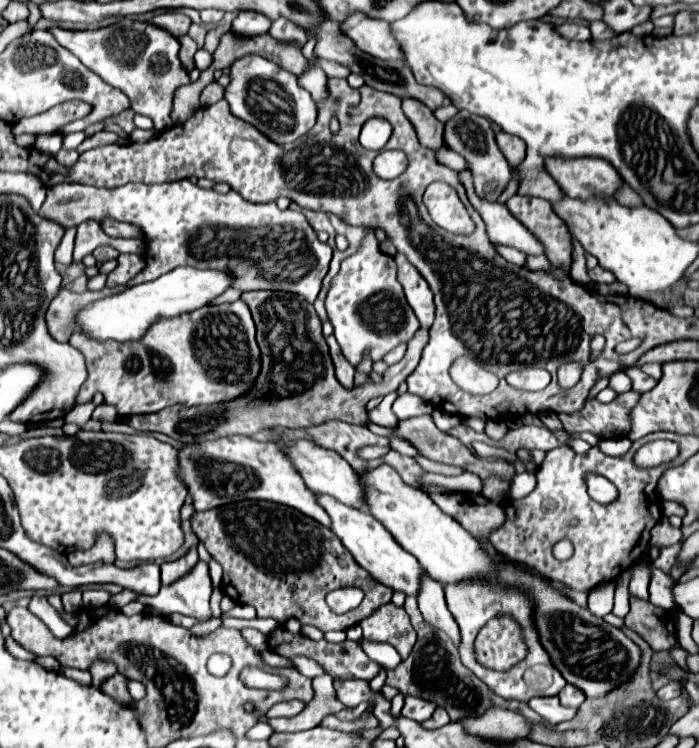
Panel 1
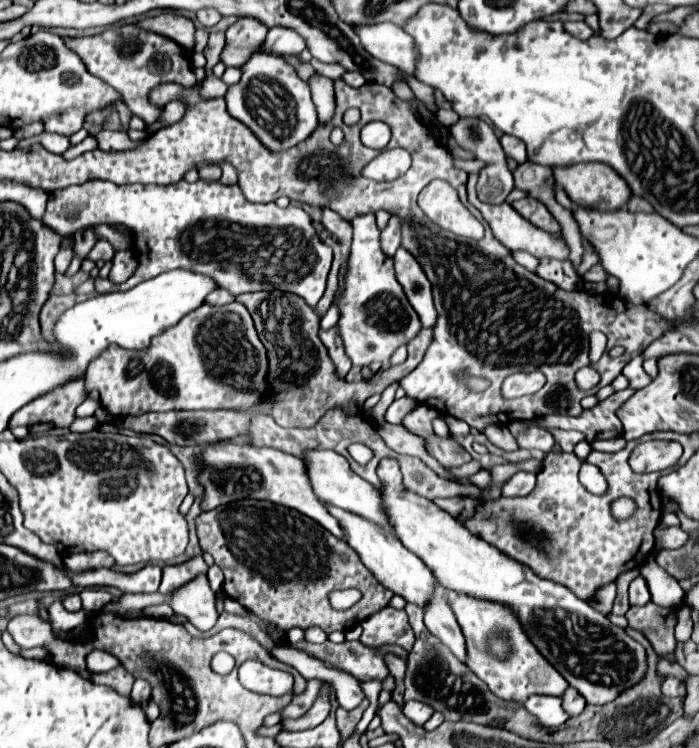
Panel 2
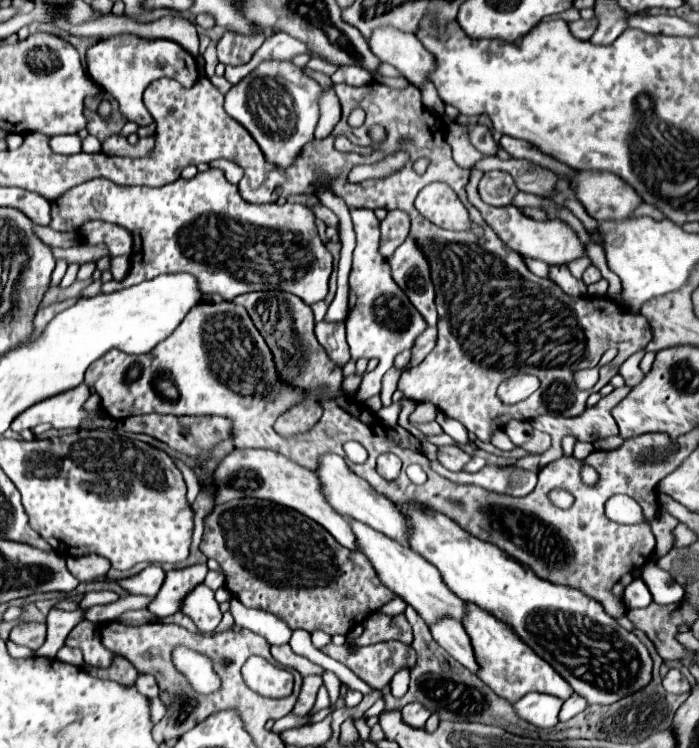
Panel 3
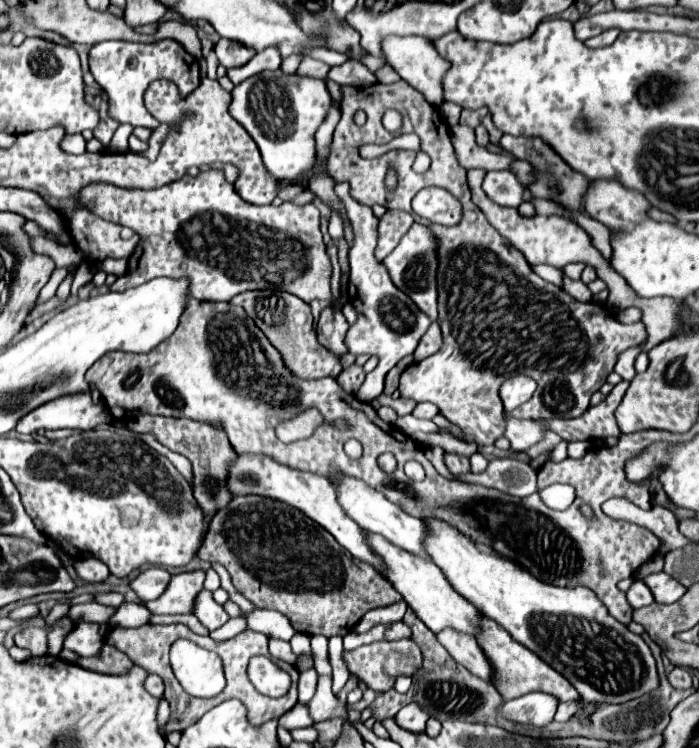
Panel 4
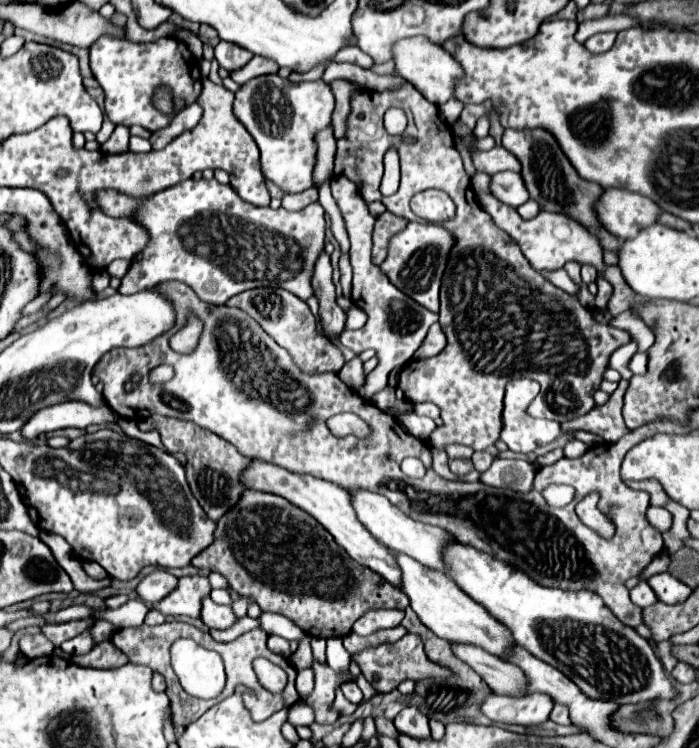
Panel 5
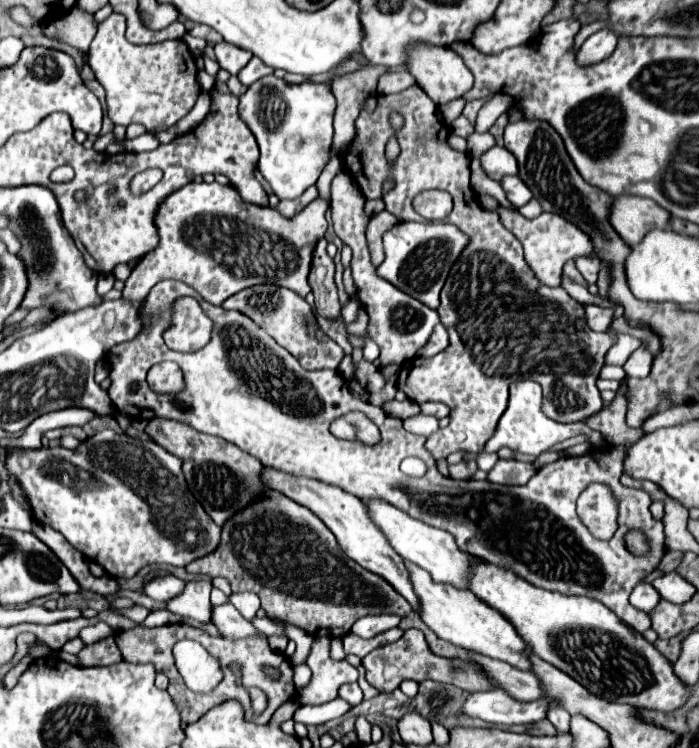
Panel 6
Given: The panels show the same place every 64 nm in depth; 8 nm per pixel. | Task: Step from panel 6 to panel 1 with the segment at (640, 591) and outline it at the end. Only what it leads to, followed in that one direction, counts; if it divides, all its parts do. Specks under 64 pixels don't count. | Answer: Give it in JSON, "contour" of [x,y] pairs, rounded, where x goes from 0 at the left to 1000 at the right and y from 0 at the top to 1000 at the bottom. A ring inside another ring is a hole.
{"contour":[[[924,751],[910,754],[901,759],[904,762],[904,775],[901,775],[901,794],[916,802],[927,802],[927,778],[930,778],[930,765],[924,759]]]}

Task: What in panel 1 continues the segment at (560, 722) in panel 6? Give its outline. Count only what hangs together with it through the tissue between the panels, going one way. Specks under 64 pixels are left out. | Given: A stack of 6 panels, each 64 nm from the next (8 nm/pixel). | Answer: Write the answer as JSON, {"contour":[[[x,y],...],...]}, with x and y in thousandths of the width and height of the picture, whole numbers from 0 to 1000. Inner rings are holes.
{"contour":[[[810,914],[801,928],[798,928],[804,944],[813,944],[813,947],[830,947],[830,941],[835,939],[835,928],[830,922],[824,922],[824,917],[818,914]]]}

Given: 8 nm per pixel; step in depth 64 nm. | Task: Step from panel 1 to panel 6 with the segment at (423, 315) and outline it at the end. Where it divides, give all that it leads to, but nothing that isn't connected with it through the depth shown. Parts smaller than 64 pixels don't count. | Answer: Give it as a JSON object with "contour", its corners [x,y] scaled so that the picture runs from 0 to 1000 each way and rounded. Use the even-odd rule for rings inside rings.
{"contour":[[[569,297],[549,313],[546,321],[552,345],[538,358],[541,369],[612,412],[627,412],[627,393],[644,366],[644,358],[670,329],[670,316],[649,299],[638,297]]]}

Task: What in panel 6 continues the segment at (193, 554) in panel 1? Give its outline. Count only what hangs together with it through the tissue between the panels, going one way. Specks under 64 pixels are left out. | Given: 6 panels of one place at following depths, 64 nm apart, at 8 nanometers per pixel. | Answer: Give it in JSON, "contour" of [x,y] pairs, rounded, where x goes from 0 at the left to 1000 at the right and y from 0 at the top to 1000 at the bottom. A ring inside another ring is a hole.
{"contour":[[[298,775],[269,778],[266,789],[240,805],[240,816],[255,824],[272,824],[289,834],[303,832],[303,810],[300,810],[300,789],[303,781]]]}

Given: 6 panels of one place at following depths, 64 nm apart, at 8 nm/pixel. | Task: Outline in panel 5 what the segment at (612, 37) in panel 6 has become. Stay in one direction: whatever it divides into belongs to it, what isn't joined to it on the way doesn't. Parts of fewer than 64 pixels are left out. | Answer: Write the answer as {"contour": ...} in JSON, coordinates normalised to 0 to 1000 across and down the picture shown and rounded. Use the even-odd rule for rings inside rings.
{"contour":[[[861,43],[841,51],[835,61],[844,72],[861,72],[861,70],[870,70],[878,61],[878,56],[881,56],[881,43]]]}

